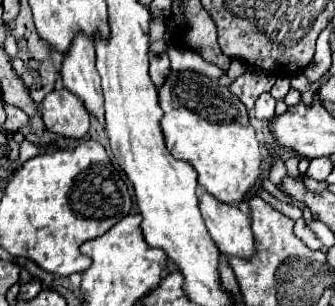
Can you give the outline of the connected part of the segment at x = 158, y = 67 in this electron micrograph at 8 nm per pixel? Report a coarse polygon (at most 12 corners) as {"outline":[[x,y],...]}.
{"outline":[[150,51],[150,77],[162,87],[170,59],[166,51],[154,55]]}

